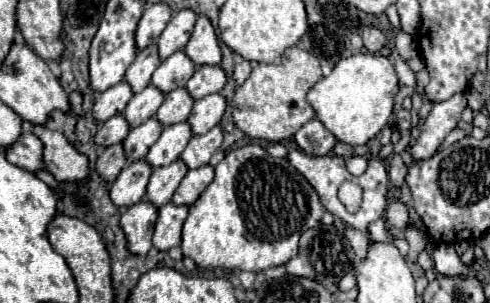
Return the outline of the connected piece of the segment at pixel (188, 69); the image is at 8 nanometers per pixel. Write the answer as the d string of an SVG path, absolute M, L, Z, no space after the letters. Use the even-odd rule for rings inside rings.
M179 50L161 62L161 66L155 70L151 78L151 84L167 94L179 86L185 86L189 78L195 74L195 68L197 64L183 50Z

